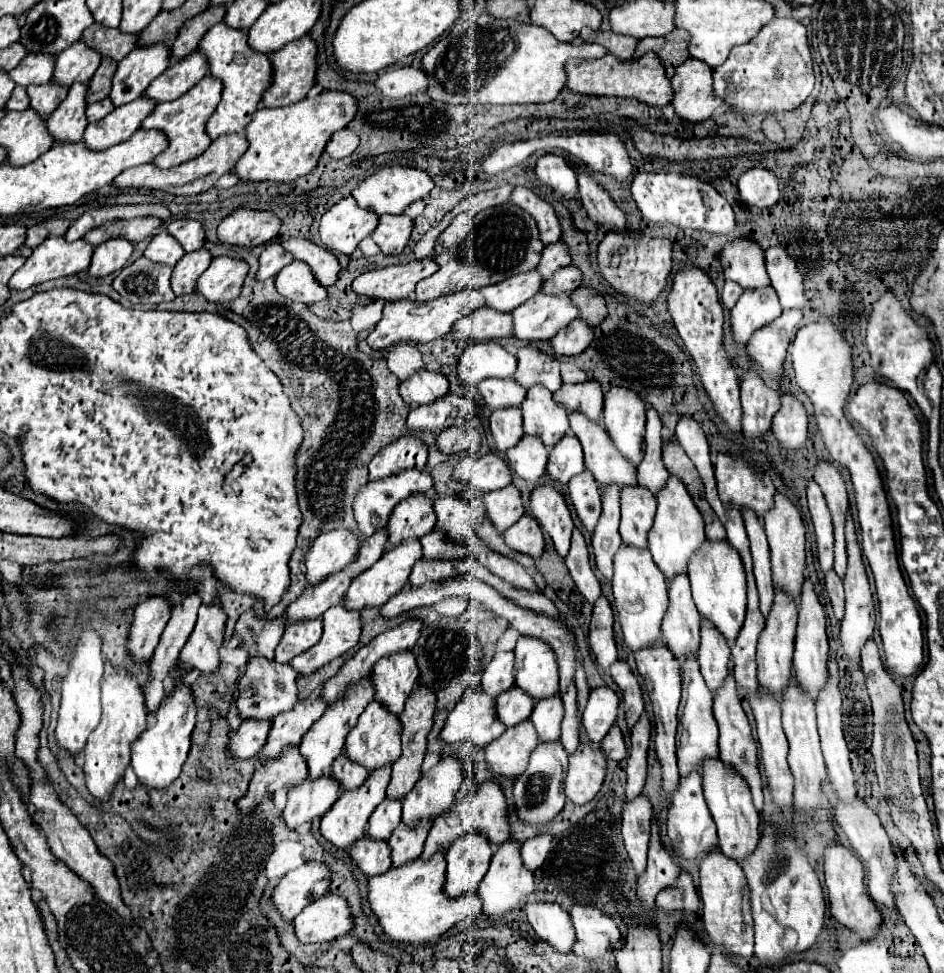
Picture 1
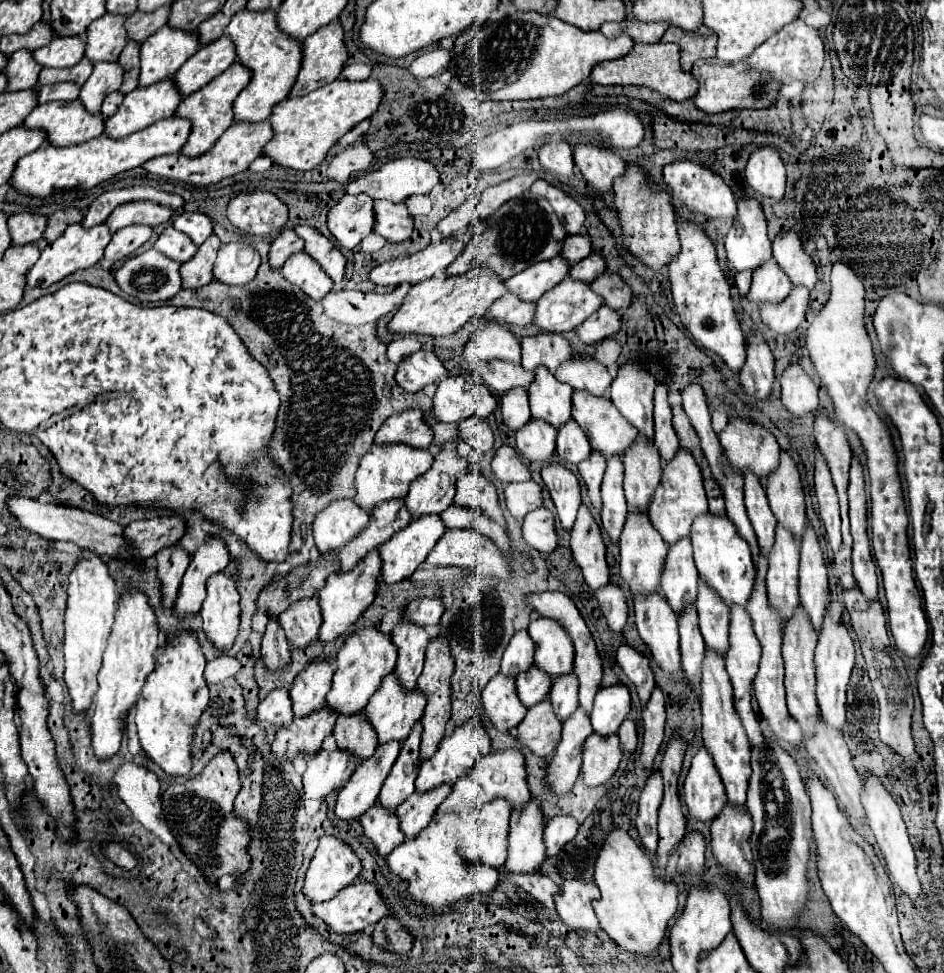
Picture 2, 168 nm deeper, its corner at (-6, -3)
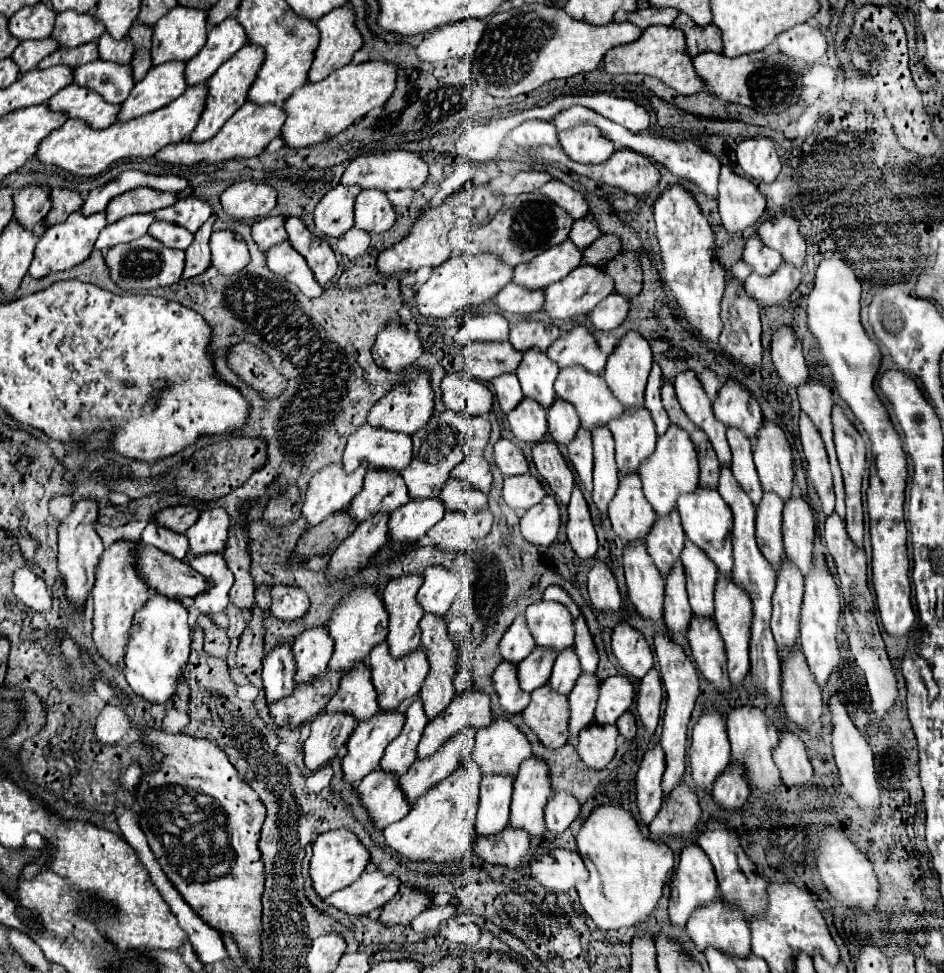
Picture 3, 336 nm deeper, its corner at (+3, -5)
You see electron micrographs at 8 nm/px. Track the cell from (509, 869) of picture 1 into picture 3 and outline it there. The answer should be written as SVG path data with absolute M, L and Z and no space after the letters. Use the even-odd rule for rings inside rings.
M532 756L522 764L518 780L514 782L510 826L540 840L544 836L544 806L548 796L552 796L548 768Z

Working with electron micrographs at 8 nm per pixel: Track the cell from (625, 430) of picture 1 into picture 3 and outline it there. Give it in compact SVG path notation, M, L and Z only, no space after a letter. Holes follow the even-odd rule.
M628 332L610 354L604 380L618 402L630 410L644 406L646 378L652 368L652 350L638 332Z

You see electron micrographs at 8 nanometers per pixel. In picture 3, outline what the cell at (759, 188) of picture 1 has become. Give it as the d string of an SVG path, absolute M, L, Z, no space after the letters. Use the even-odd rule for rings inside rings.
M748 138L736 148L738 166L744 176L756 184L772 184L780 174L780 160L770 138Z

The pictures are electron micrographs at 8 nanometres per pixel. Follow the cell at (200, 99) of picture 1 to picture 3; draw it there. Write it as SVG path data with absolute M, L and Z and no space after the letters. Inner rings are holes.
M246 44L230 60L226 60L214 72L214 76L208 78L208 82L206 82L204 112L200 116L198 126L190 134L190 142L206 142L206 140L210 140L212 136L218 134L218 130L224 126L224 122L246 102L248 86L254 82L254 76L256 76L260 66L262 66L262 48L254 48L254 44Z

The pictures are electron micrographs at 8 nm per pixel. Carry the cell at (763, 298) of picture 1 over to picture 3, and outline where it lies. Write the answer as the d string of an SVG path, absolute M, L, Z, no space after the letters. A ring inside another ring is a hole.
M756 234L746 240L742 260L748 266L752 266L752 272L756 272L758 276L772 276L778 270L778 266L782 264L782 258L778 256L778 252L772 252L770 248L766 248L758 240Z

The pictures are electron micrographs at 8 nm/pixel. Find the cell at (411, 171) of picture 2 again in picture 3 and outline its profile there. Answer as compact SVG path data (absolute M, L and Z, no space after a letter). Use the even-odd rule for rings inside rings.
M394 150L394 152L384 152L380 156L368 154L368 156L358 156L356 160L352 160L342 176L342 184L344 186L360 186L362 190L368 188L376 188L380 192L390 192L390 190L418 190L428 178L428 166L424 164L424 160L414 154L414 152L406 152L406 150Z

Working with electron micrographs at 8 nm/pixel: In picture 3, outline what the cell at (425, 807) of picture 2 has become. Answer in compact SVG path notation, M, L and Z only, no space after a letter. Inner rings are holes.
M462 732L462 736L454 736L454 740L450 740L450 744L442 748L442 752L430 756L430 760L416 760L410 766L410 772L406 772L402 780L398 780L400 790L410 806L414 806L422 792L428 792L458 768L458 756L464 748L472 748L474 734L476 732Z

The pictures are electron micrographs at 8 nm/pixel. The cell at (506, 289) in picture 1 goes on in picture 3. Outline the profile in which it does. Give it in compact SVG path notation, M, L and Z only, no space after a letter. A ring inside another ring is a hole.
M566 240L558 244L558 248L548 248L546 252L542 252L542 256L536 256L534 260L514 268L512 282L526 290L546 288L566 278L576 266L580 266L580 262L582 252L574 248L570 240Z

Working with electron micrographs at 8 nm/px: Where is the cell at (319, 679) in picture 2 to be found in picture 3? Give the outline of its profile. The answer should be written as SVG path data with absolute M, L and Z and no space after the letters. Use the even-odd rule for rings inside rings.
M312 628L300 634L292 644L292 656L296 664L294 684L312 684L326 672L332 644L326 636L326 628Z

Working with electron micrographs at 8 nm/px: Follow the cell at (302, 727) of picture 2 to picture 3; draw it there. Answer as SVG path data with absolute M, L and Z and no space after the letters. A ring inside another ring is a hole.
M320 676L318 684L312 684L312 688L296 688L296 692L282 700L282 704L274 704L274 708L270 708L274 724L288 728L300 728L304 724L310 724L314 716L318 716L332 700L338 686L338 676L330 676L330 680L322 680Z

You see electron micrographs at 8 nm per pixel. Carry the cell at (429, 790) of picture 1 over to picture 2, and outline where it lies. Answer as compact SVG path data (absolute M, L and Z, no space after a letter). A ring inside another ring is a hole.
M473 716L469 718L465 724L457 726L449 736L445 736L441 742L439 742L439 750L427 758L427 762L421 764L421 770L419 770L419 776L415 780L415 788L419 792L427 792L439 784L455 784L455 780L463 774L467 774L467 770L473 768L475 760L479 754L489 754L491 750L491 738L485 730L485 722L481 716Z

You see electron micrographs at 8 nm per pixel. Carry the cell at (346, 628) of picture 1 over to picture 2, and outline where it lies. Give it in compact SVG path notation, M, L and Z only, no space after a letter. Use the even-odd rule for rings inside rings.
M373 550L371 554L367 554L367 558L363 558L363 562L355 566L355 570L349 570L347 574L333 572L327 578L323 590L319 592L319 604L321 604L321 616L323 616L323 624L319 630L321 640L331 642L337 636L349 632L351 624L355 624L361 612L365 612L367 606L375 600L377 580L379 580L379 550Z

